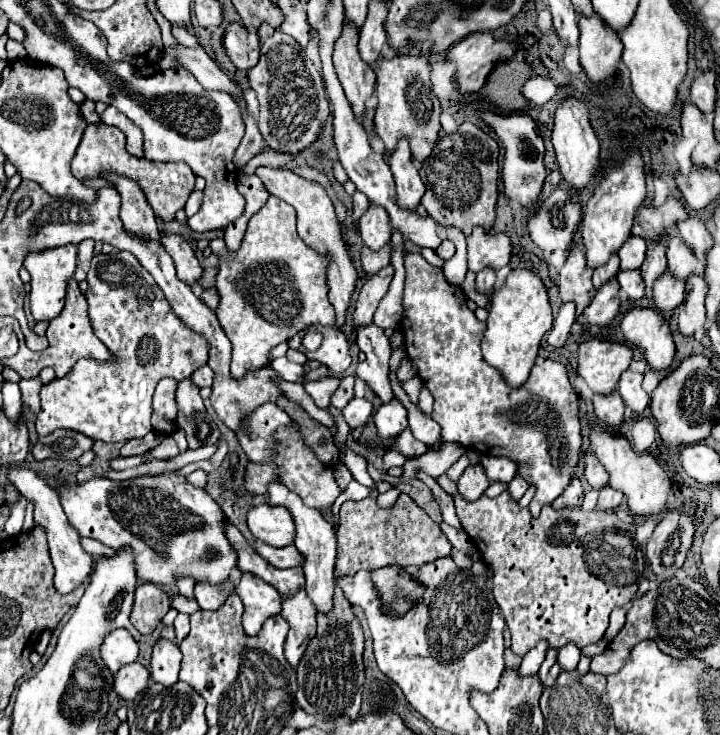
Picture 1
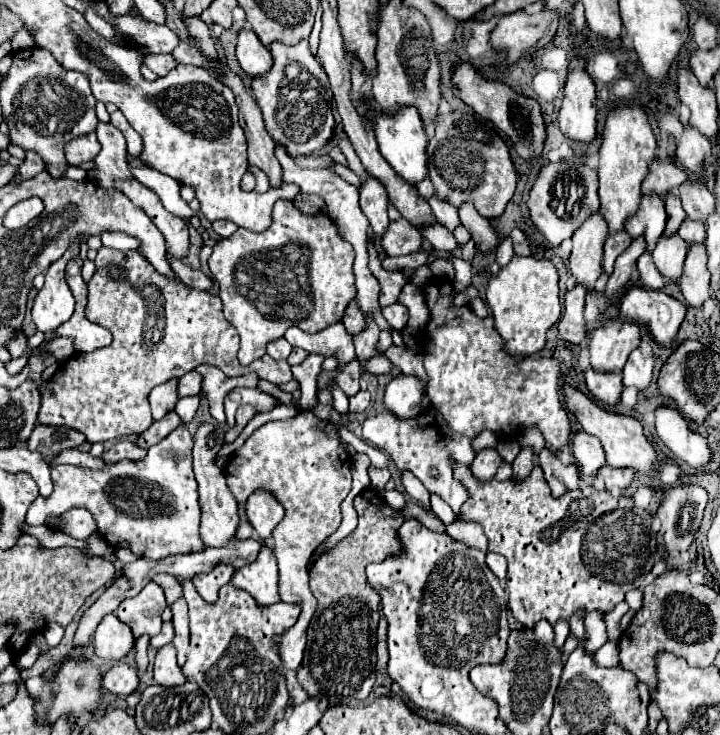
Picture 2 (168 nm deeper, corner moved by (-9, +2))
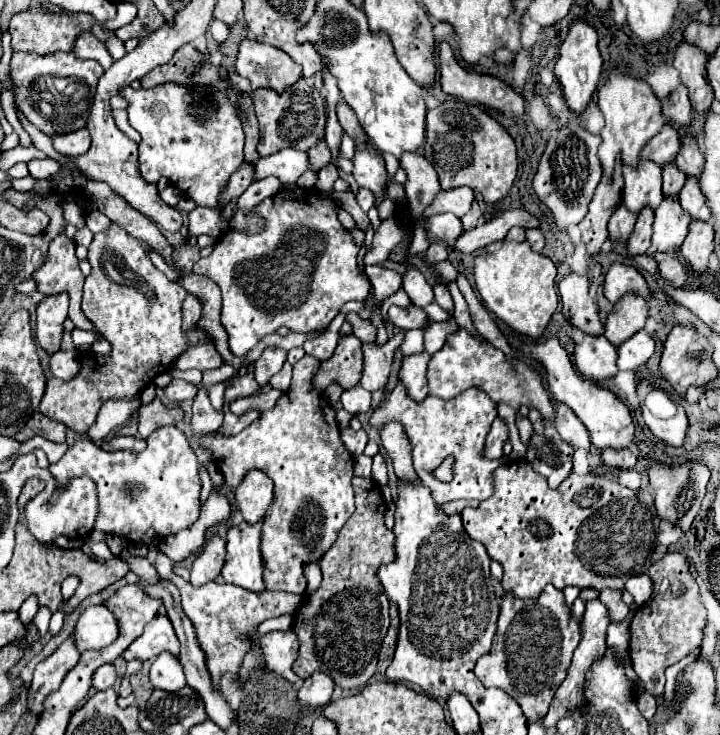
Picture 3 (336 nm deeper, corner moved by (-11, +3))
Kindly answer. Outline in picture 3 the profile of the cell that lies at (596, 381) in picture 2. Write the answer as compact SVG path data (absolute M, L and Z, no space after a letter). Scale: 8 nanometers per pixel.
M584 335L582 343L578 343L574 351L576 369L596 383L616 377L618 373L616 361L618 361L616 347L612 347L612 343L602 335L600 337Z

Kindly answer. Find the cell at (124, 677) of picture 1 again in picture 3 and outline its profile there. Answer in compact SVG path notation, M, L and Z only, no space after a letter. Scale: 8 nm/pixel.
M102 665L102 667L96 671L96 675L94 675L94 679L92 679L92 685L94 685L94 689L104 691L104 689L114 687L116 681L118 681L118 671L116 671L116 667L114 667L114 665Z

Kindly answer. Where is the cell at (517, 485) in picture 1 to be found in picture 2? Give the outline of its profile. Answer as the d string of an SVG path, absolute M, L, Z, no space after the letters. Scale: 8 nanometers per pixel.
M530 446L522 448L520 454L516 456L516 460L512 462L512 468L514 468L514 478L518 478L518 480L528 478L530 470L534 468L534 450Z

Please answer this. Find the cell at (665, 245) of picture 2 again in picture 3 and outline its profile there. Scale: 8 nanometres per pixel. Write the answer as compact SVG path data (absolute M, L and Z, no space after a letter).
M664 199L660 209L656 209L652 245L660 253L678 253L688 235L690 217L680 209L678 201Z

